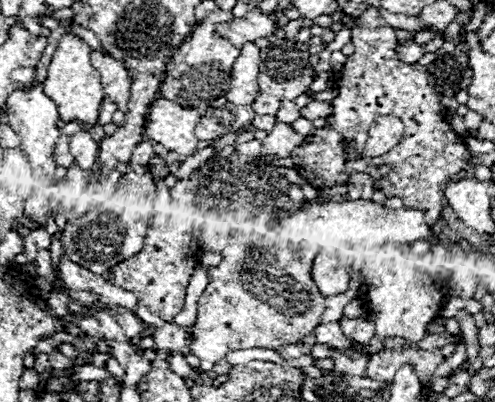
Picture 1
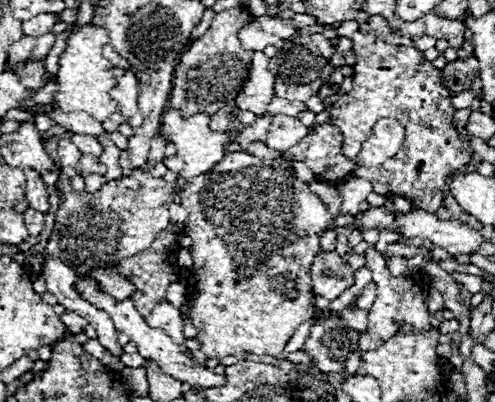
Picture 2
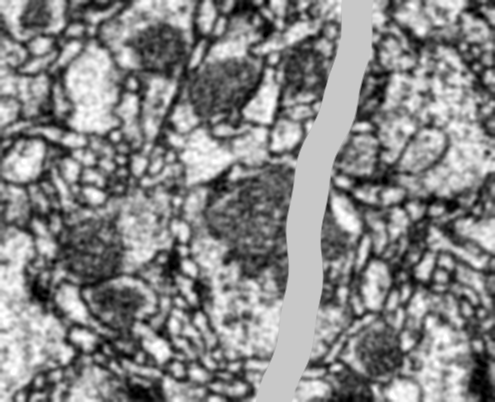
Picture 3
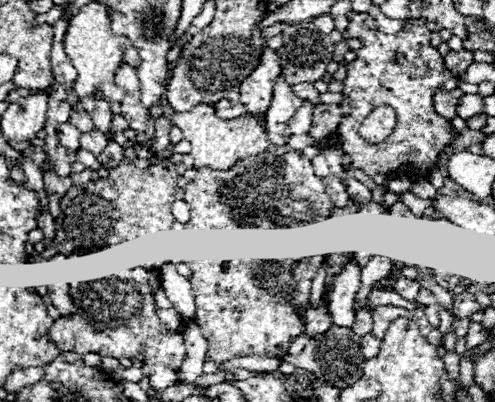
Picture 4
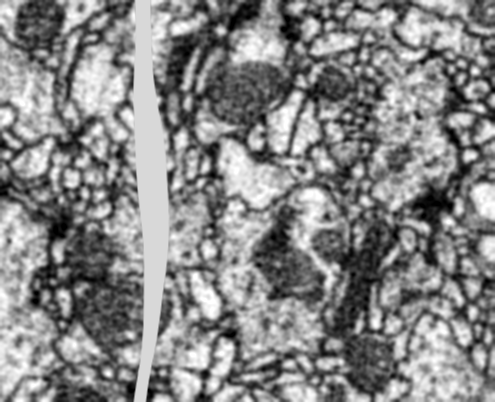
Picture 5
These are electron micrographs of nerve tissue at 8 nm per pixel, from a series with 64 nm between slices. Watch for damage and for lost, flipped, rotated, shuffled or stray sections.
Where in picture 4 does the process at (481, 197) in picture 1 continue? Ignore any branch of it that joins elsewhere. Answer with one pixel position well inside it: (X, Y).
(474, 173)

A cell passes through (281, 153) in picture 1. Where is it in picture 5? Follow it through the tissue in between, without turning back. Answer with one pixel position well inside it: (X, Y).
(308, 133)

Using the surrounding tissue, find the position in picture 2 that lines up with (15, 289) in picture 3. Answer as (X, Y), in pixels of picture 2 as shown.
(7, 268)

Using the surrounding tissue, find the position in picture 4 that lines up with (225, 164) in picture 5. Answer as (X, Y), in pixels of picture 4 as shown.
(199, 133)

